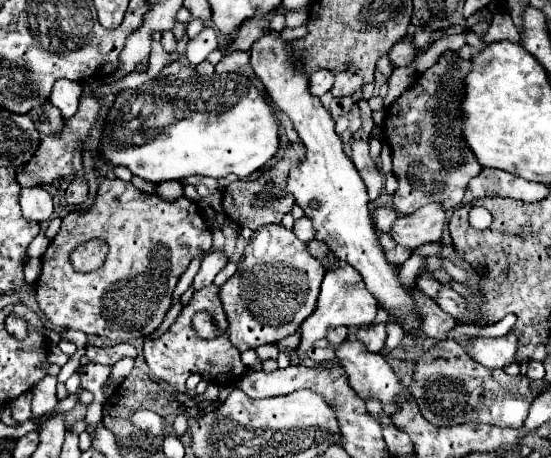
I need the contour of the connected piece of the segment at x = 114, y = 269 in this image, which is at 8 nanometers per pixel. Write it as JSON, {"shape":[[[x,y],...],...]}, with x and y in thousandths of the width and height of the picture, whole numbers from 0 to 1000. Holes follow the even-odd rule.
{"shape":[[[178,389],[178,415],[163,454],[131,459],[116,472],[113,498],[102,520],[91,528],[87,546],[76,559],[76,598],[65,611],[65,655],[80,690],[102,716],[149,721],[152,729],[192,734],[207,747],[236,747],[247,738],[272,734],[298,699],[298,686],[309,668],[312,638],[323,620],[323,607],[341,585],[345,568],[385,541],[385,502],[367,472],[367,459],[356,441],[338,428],[327,428],[312,441],[294,437],[283,424],[265,424],[243,410],[236,397],[218,389]],[[189,520],[200,537],[189,581],[178,594],[145,598],[131,585],[123,559],[127,550],[156,524]]]}

